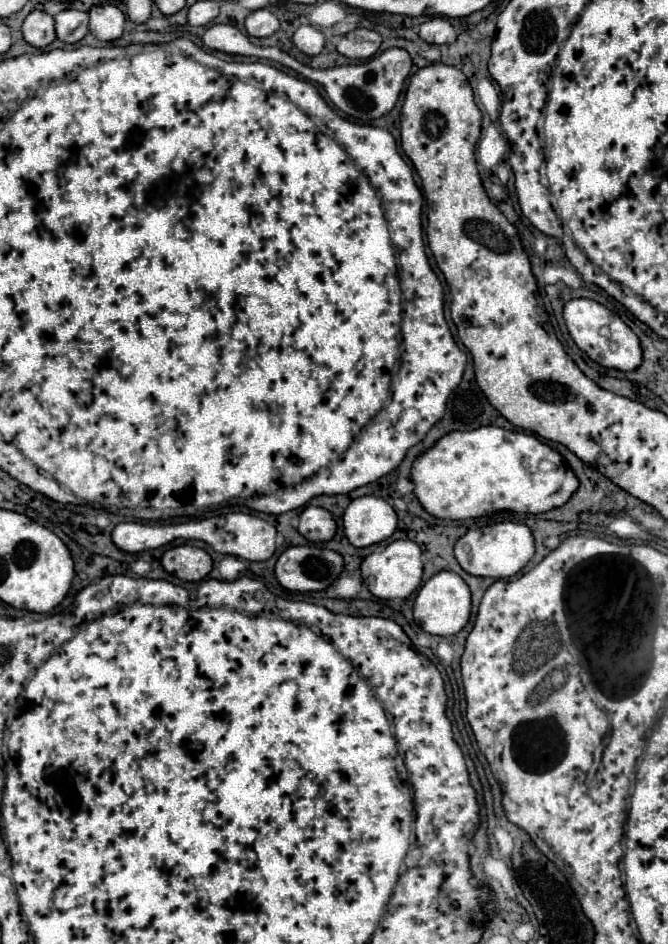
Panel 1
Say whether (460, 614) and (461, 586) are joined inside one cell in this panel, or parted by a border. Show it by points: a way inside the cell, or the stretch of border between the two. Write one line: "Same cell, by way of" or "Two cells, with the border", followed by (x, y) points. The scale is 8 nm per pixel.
Same cell, by way of (464, 600)

